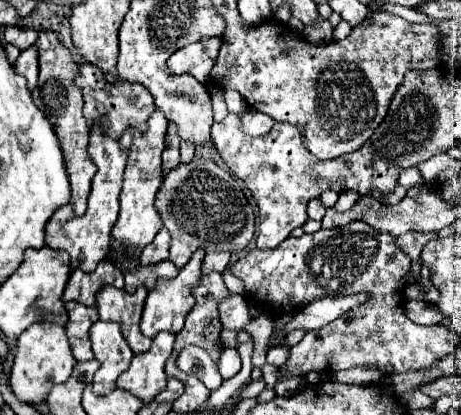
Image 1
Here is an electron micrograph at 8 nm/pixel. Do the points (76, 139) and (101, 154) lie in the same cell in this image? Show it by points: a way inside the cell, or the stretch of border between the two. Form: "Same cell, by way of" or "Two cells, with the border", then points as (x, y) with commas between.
Two cells, with the border (70, 202), (76, 215), (82, 216), (86, 212), (91, 182), (93, 182), (97, 171), (97, 167), (88, 151), (91, 126)

